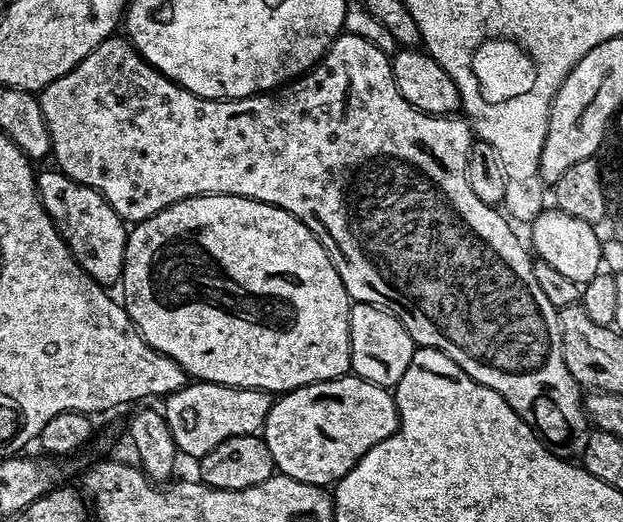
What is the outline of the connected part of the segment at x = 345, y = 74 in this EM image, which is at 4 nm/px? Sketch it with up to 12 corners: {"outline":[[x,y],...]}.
{"outline":[[343,31],[205,100],[115,34],[43,88],[122,221],[302,220],[393,314],[581,449],[558,309],[468,186],[469,119]]}

